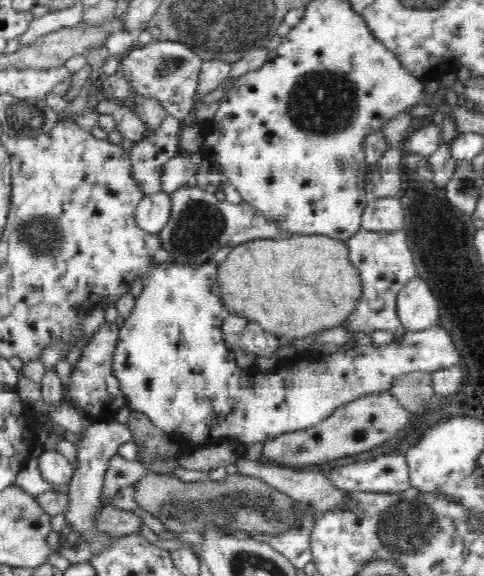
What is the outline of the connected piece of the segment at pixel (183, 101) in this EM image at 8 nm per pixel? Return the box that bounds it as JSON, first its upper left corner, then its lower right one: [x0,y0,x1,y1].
[121,41,204,129]

